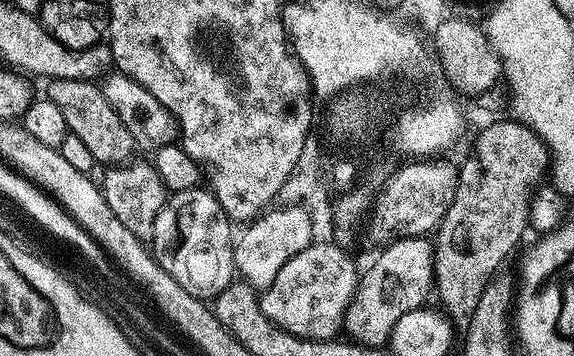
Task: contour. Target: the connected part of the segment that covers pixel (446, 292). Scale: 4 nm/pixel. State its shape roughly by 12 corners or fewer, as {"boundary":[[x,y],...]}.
{"boundary":[[498,118],[457,167],[435,228],[435,295],[465,325],[530,230],[551,171]]}

